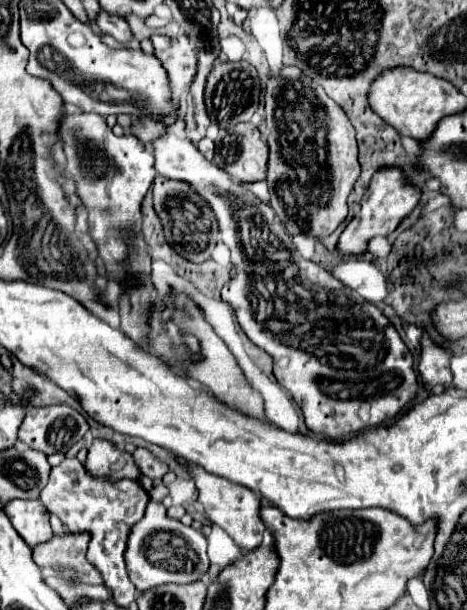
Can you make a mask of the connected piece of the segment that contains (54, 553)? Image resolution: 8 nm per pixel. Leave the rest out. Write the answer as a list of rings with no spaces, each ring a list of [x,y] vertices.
[[[65,534],[65,538],[55,536],[51,542],[43,542],[33,548],[35,564],[41,568],[59,564],[75,568],[83,584],[103,584],[99,570],[85,558],[87,542],[87,534]]]

